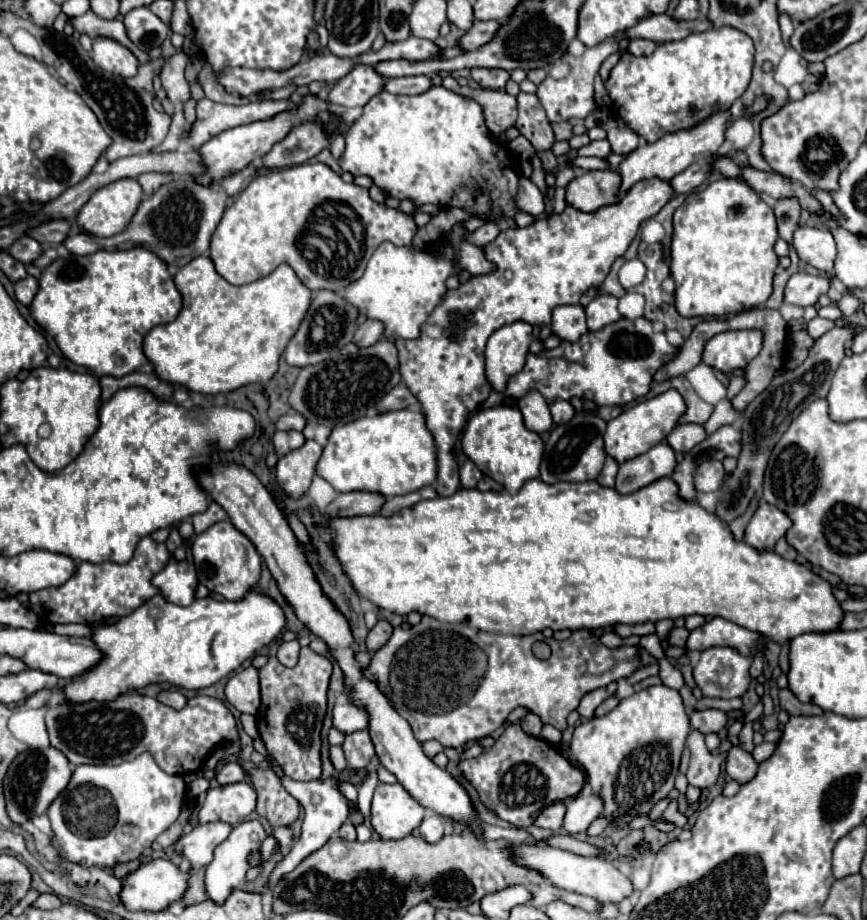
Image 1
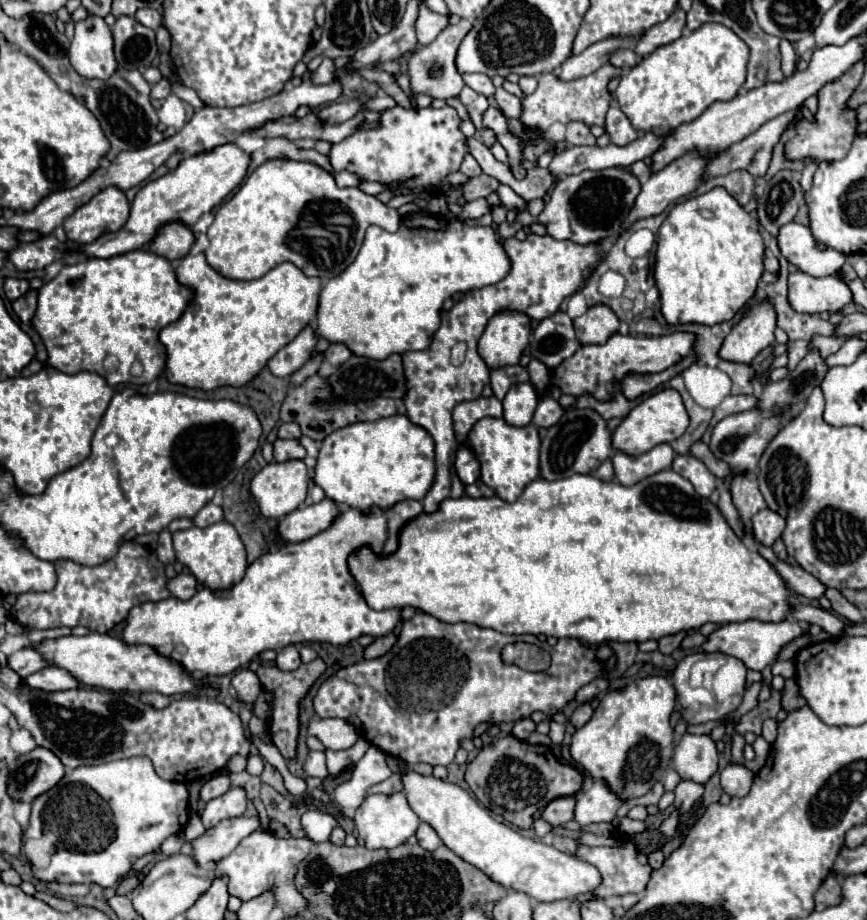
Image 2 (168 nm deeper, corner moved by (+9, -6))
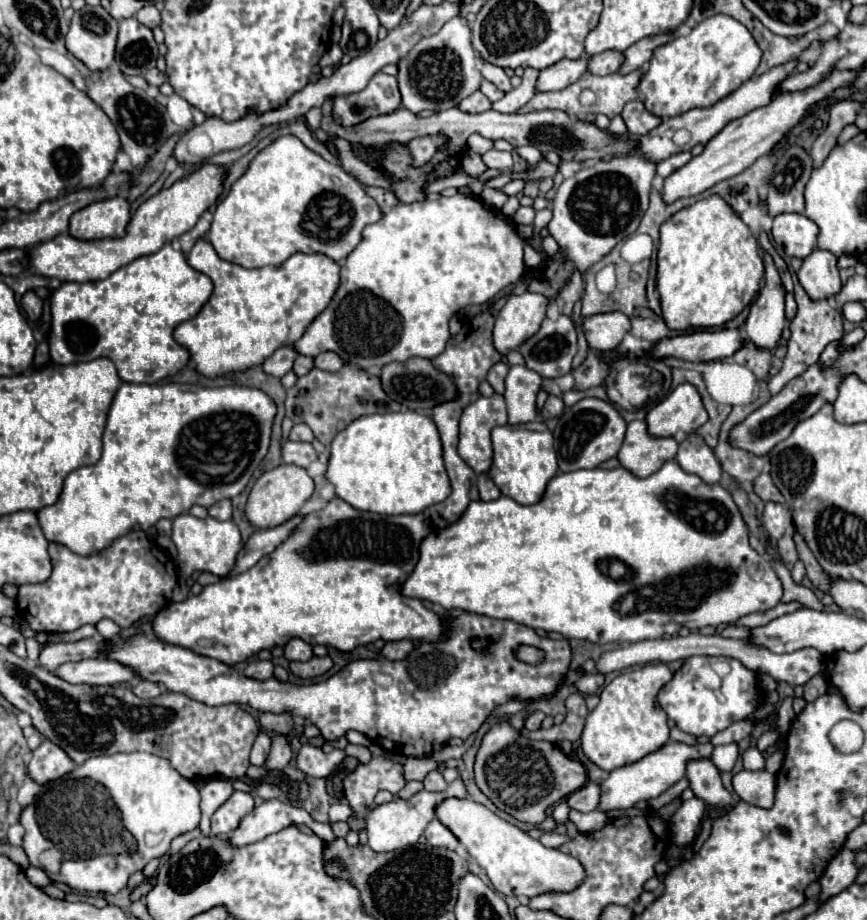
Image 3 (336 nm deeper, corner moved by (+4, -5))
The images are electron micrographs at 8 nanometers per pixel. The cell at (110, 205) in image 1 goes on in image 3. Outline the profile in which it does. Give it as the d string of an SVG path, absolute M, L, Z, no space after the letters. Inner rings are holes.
M124 197L92 203L70 217L70 235L76 239L106 239L126 235L130 205Z

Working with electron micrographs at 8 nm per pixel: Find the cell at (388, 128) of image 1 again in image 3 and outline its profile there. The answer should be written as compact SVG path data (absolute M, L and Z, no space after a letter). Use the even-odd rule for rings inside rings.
M434 135L434 137L420 137L420 139L412 139L408 143L410 153L414 157L414 165L424 165L432 159L432 155L436 153L436 149L446 141L446 135Z

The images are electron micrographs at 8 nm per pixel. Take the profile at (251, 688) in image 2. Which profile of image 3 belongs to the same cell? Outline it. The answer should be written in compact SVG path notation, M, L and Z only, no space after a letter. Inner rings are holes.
M250 661L248 667L244 669L244 675L248 677L254 677L258 681L264 681L264 679L270 679L272 677L272 671L274 671L274 663L272 661Z

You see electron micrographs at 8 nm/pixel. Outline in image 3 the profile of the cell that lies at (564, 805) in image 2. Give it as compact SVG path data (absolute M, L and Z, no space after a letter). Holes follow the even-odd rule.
M588 781L584 787L580 787L578 791L574 791L572 795L568 795L568 805L572 809L578 809L578 811L594 811L600 803L600 785L598 783L592 783Z

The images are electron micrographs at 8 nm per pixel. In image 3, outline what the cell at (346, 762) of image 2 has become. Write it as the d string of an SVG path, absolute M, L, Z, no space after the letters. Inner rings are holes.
M302 745L300 753L296 757L296 767L302 773L306 773L308 777L320 779L320 777L328 777L344 757L346 757L346 753L340 749L332 749L330 753L324 753L320 747Z

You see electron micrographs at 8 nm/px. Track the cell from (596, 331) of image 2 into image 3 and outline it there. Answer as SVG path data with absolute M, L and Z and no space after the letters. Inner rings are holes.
M610 311L584 319L584 335L590 349L598 353L612 351L620 345L624 335L630 331L630 319L624 313Z

